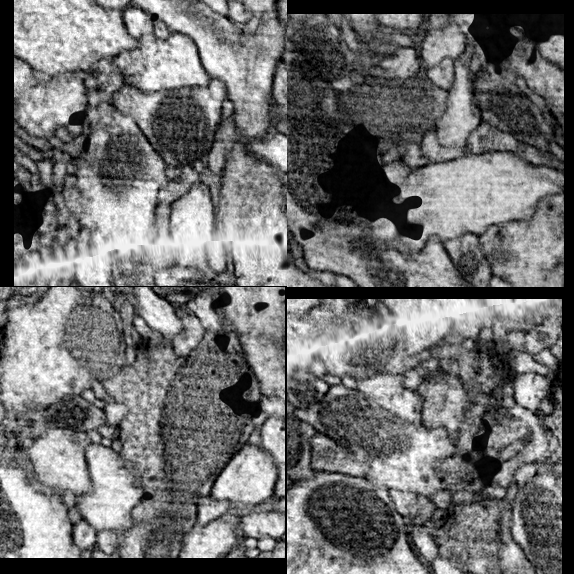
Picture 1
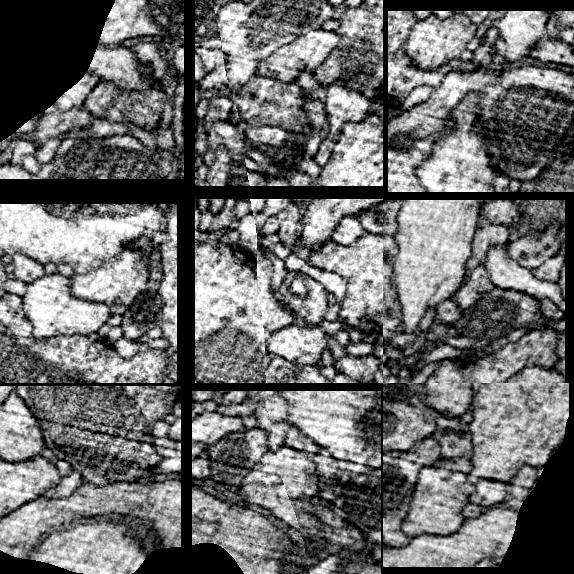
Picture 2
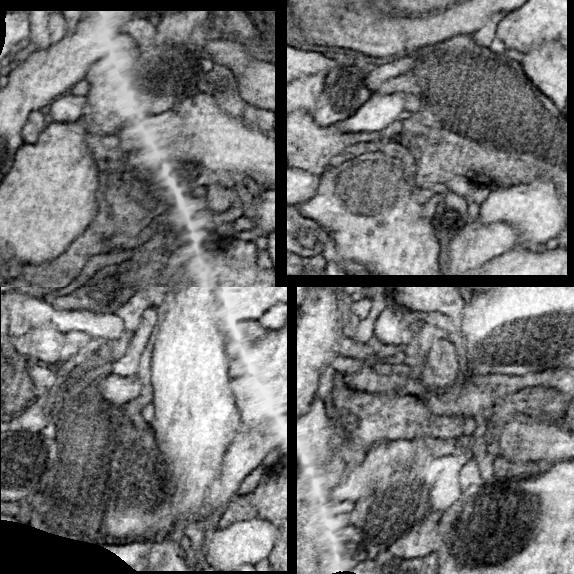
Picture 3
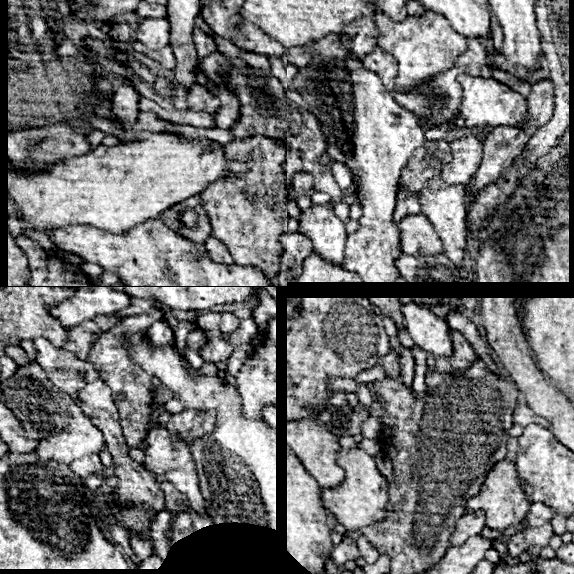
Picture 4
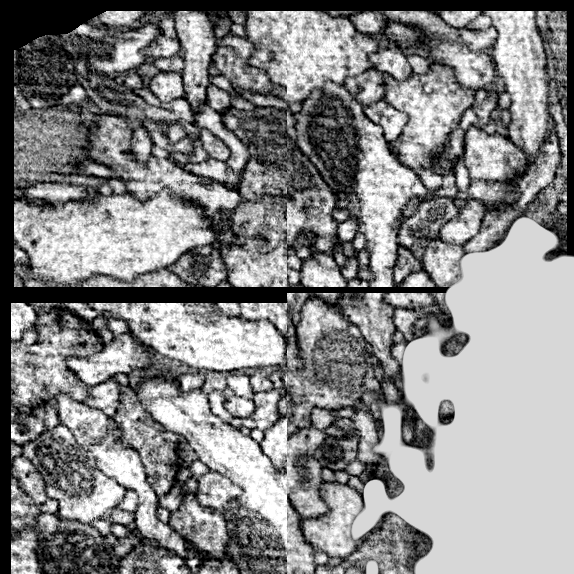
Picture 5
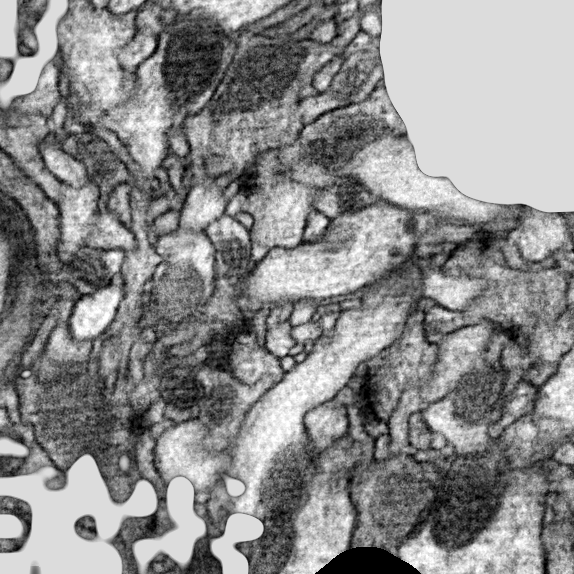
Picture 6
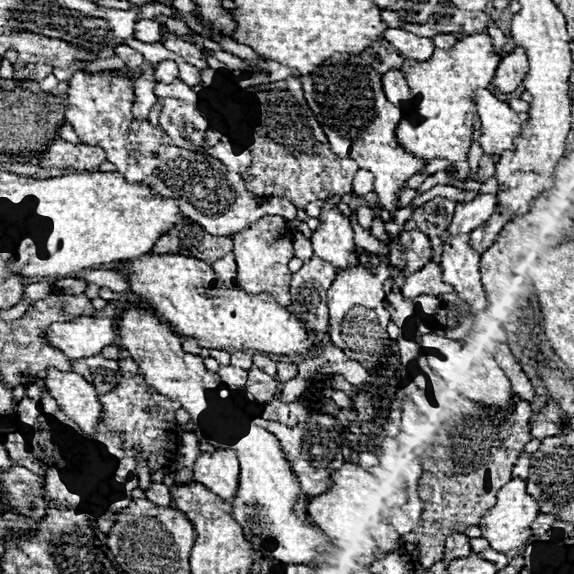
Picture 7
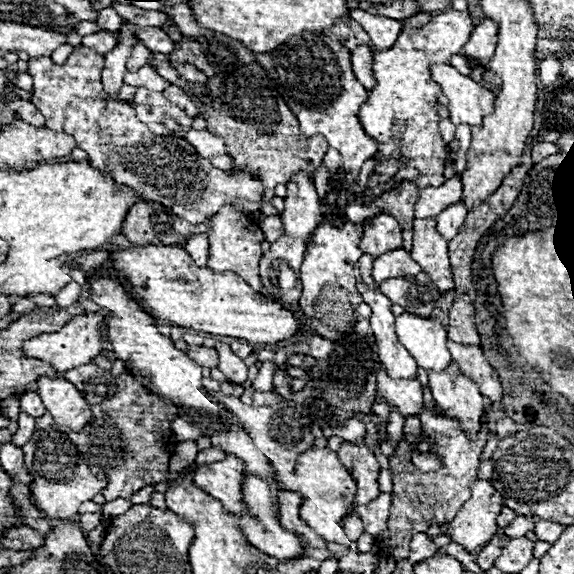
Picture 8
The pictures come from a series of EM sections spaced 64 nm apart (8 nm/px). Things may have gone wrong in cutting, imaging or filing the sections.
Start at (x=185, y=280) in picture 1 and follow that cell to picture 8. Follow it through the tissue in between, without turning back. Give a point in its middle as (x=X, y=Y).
(x=417, y=295)

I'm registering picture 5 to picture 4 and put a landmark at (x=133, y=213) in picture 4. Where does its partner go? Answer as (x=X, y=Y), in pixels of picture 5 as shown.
(x=145, y=262)

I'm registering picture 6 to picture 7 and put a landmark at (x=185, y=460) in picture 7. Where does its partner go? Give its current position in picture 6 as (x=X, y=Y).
(x=357, y=415)

